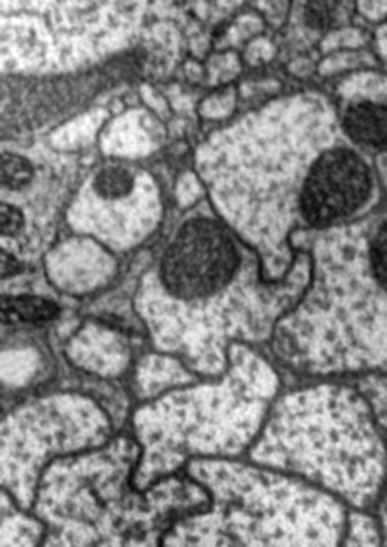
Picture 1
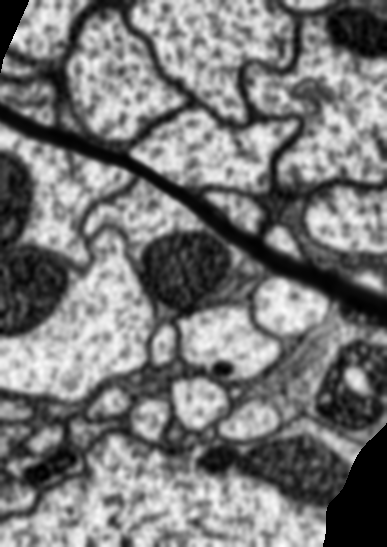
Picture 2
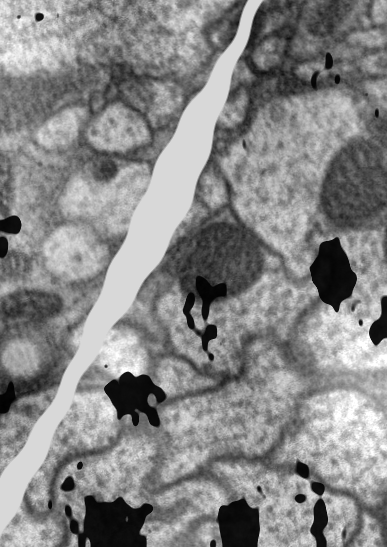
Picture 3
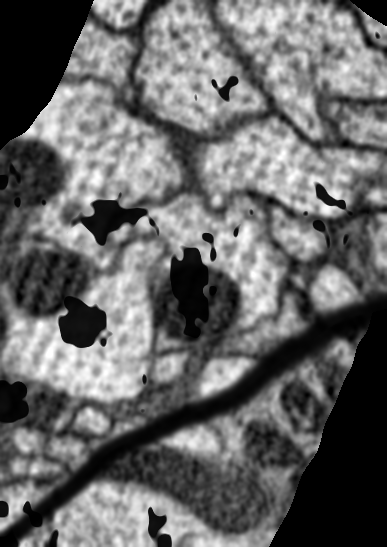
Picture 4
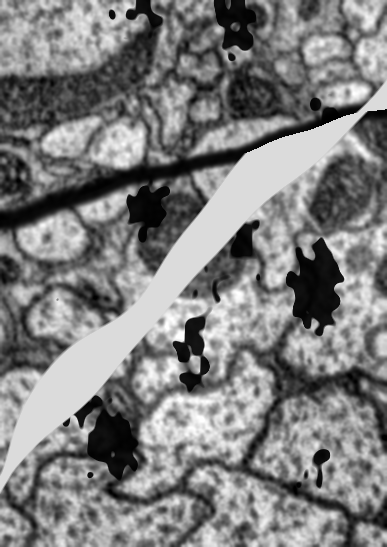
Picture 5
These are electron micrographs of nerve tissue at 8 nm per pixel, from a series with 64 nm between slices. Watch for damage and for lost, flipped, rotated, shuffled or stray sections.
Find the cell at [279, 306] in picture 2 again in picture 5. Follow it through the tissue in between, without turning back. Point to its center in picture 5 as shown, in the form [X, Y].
[52, 234]

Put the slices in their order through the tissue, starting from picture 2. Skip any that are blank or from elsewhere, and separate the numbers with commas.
2, 3, 1, 4, 5

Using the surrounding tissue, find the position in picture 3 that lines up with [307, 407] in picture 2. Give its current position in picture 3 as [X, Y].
[17, 164]

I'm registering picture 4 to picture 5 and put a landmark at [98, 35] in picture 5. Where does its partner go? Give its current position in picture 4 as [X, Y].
[114, 508]

